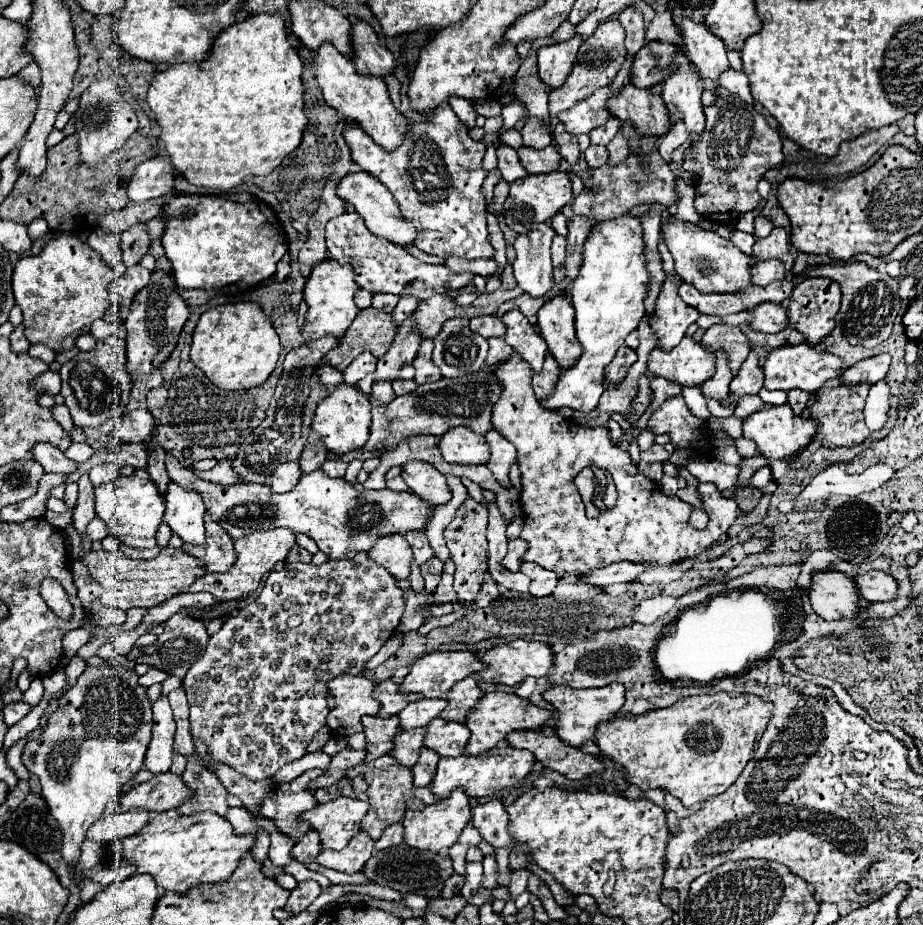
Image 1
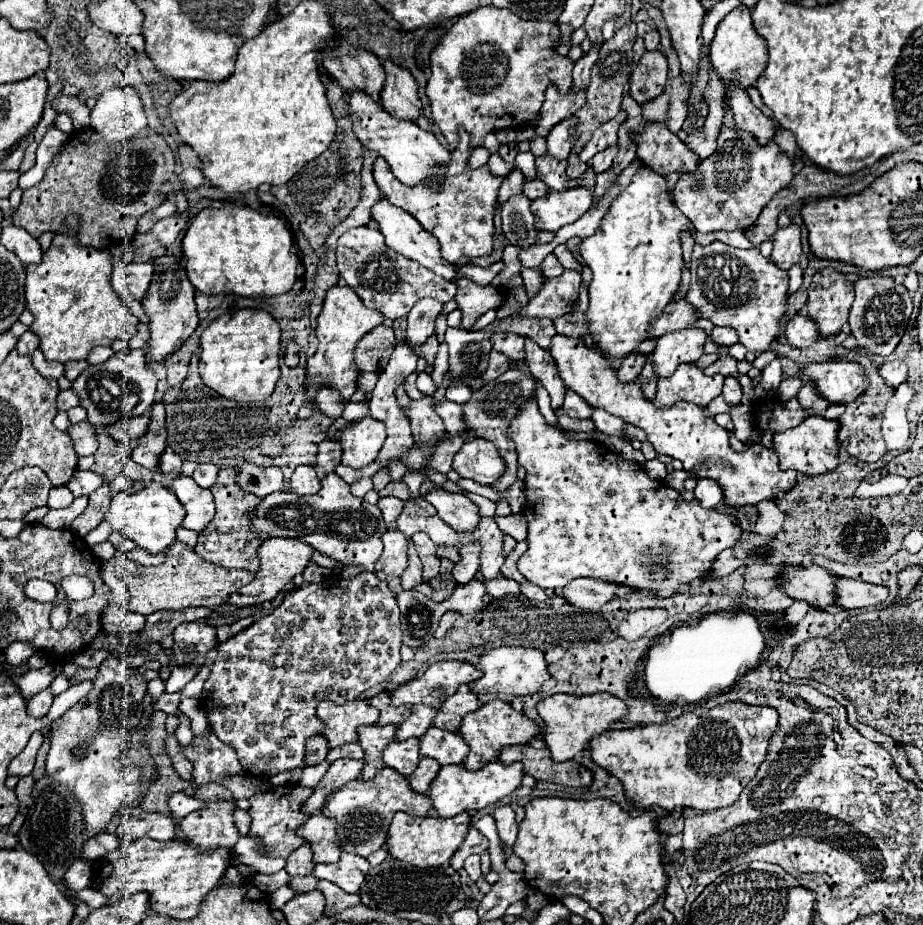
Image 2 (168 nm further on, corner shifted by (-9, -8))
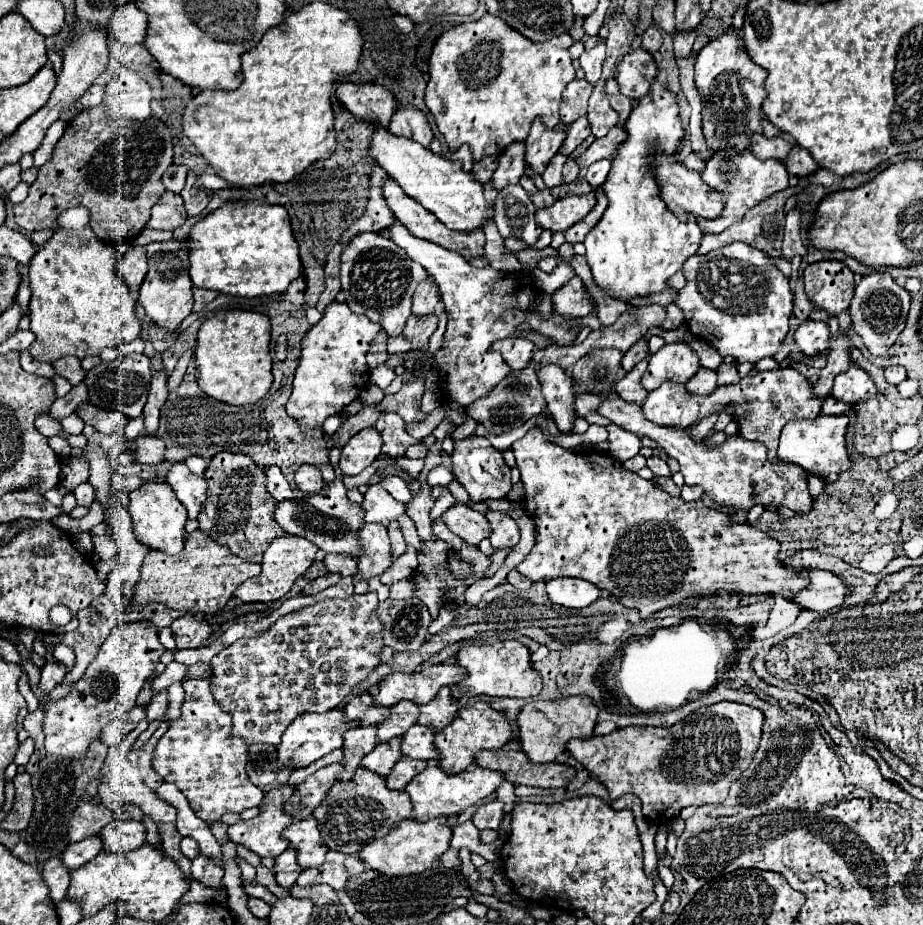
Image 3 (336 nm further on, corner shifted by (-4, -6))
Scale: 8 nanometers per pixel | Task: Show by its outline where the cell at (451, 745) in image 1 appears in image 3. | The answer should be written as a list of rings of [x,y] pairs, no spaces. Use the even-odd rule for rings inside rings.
[[[412,726],[412,730],[408,730],[408,734],[402,736],[402,750],[404,756],[410,758],[422,758],[422,760],[436,760],[440,758],[440,752],[434,744],[434,730],[428,726]]]

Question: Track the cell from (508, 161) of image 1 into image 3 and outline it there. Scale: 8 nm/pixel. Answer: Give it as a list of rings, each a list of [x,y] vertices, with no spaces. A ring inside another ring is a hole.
[[[548,188],[538,190],[536,194],[532,194],[532,196],[530,196],[530,200],[534,202],[534,206],[536,206],[536,208],[544,208],[544,206],[548,206],[548,204],[552,204],[552,202],[554,202],[554,198],[552,198],[552,194],[550,194],[550,190],[548,190]]]

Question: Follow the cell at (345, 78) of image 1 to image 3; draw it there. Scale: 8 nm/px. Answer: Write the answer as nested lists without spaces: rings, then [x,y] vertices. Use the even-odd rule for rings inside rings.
[[[374,122],[374,134],[368,146],[368,154],[392,176],[400,188],[414,200],[418,200],[426,210],[430,210],[446,228],[452,230],[474,230],[484,224],[486,218],[492,218],[492,208],[486,208],[482,196],[484,186],[474,180],[472,174],[462,170],[460,162],[452,162],[440,154],[434,154],[430,148],[414,142],[406,136],[396,136],[386,128],[380,128]]]

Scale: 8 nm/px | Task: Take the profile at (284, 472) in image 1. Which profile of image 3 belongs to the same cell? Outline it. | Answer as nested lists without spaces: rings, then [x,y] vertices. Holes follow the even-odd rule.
[[[302,464],[296,470],[296,486],[304,494],[320,492],[324,488],[324,480],[322,480],[320,470],[316,466],[312,466],[312,464]]]

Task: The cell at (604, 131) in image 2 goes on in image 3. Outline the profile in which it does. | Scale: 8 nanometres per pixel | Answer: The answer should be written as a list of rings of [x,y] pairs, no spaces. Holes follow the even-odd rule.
[[[612,126],[612,130],[610,130],[604,138],[594,140],[594,142],[584,150],[584,154],[576,158],[578,166],[590,166],[592,162],[596,162],[596,160],[600,160],[600,158],[612,158],[612,154],[614,154],[616,148],[624,142],[624,138],[626,138],[626,130],[620,128],[620,126]]]

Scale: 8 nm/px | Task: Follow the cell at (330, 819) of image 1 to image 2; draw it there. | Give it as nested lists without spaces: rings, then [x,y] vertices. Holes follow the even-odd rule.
[[[315,812],[303,826],[295,830],[297,836],[305,838],[313,850],[313,862],[317,864],[331,864],[339,860],[341,848],[339,838],[335,834],[335,822],[321,812]]]

